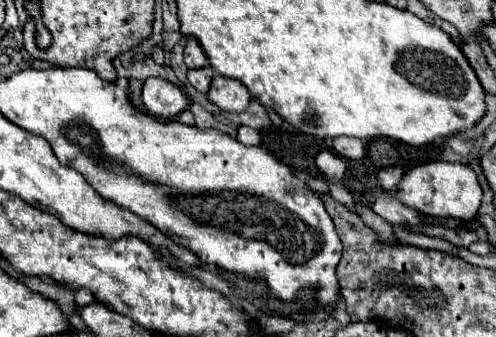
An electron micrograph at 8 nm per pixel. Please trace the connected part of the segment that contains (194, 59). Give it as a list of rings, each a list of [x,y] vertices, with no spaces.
[[[188,37],[186,49],[184,49],[184,61],[188,65],[188,69],[200,69],[200,67],[208,67],[208,57],[202,49],[202,45],[196,41],[196,37]]]

